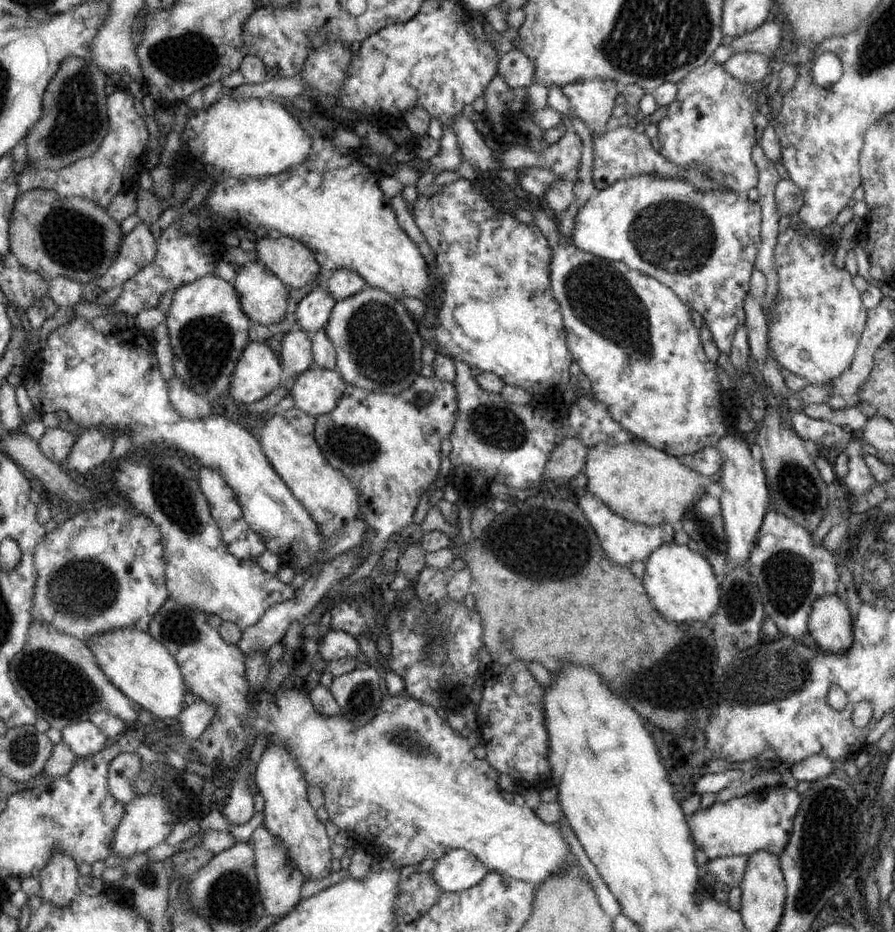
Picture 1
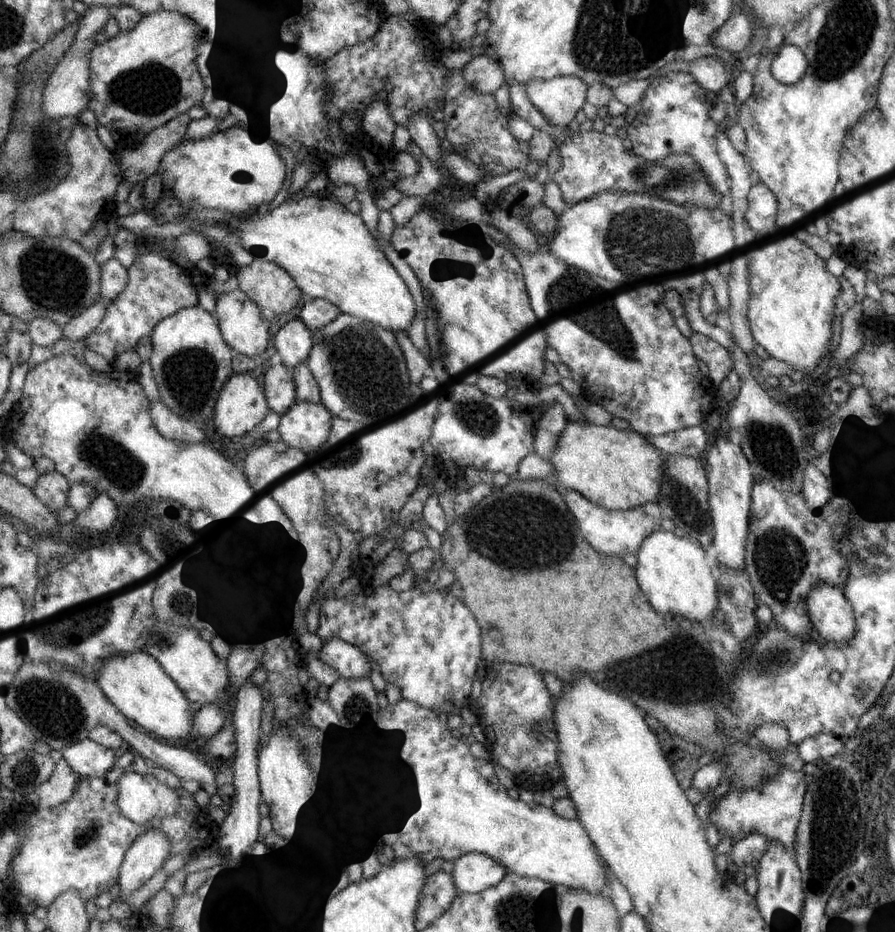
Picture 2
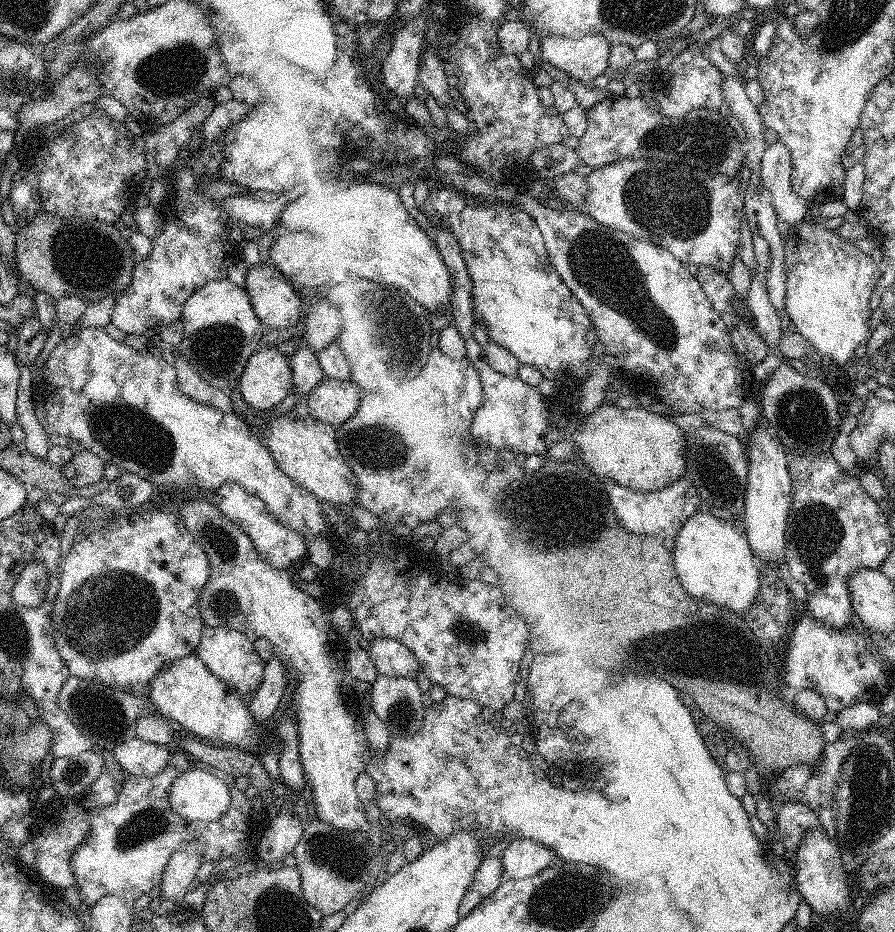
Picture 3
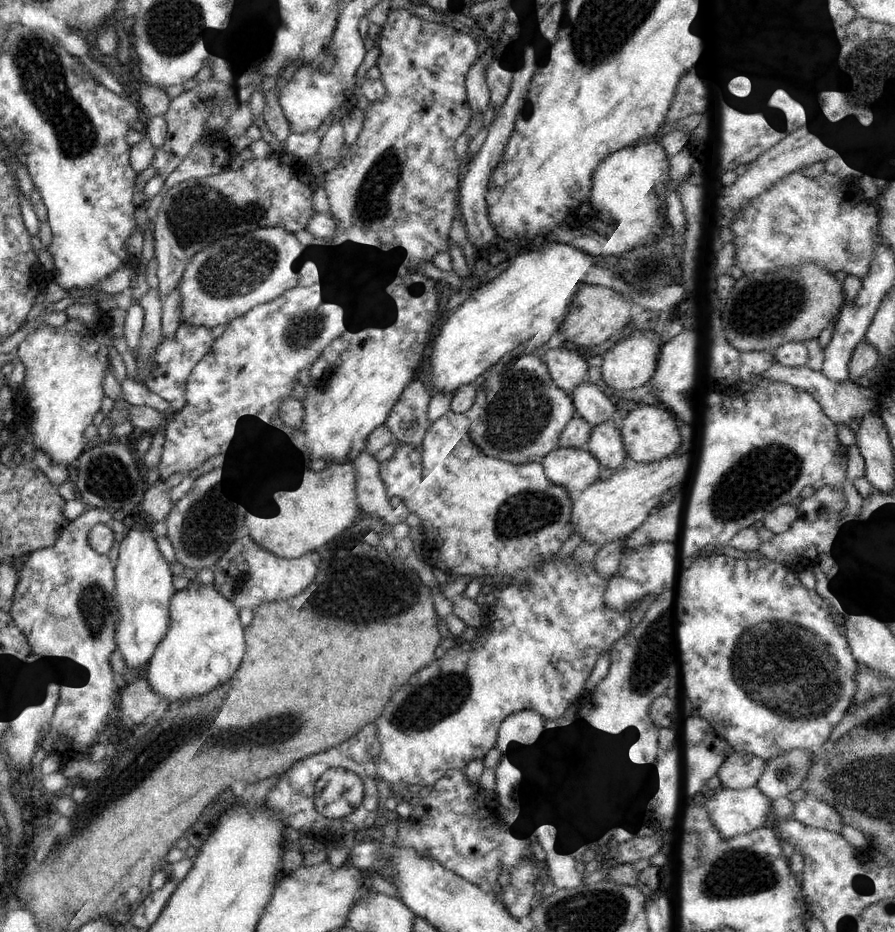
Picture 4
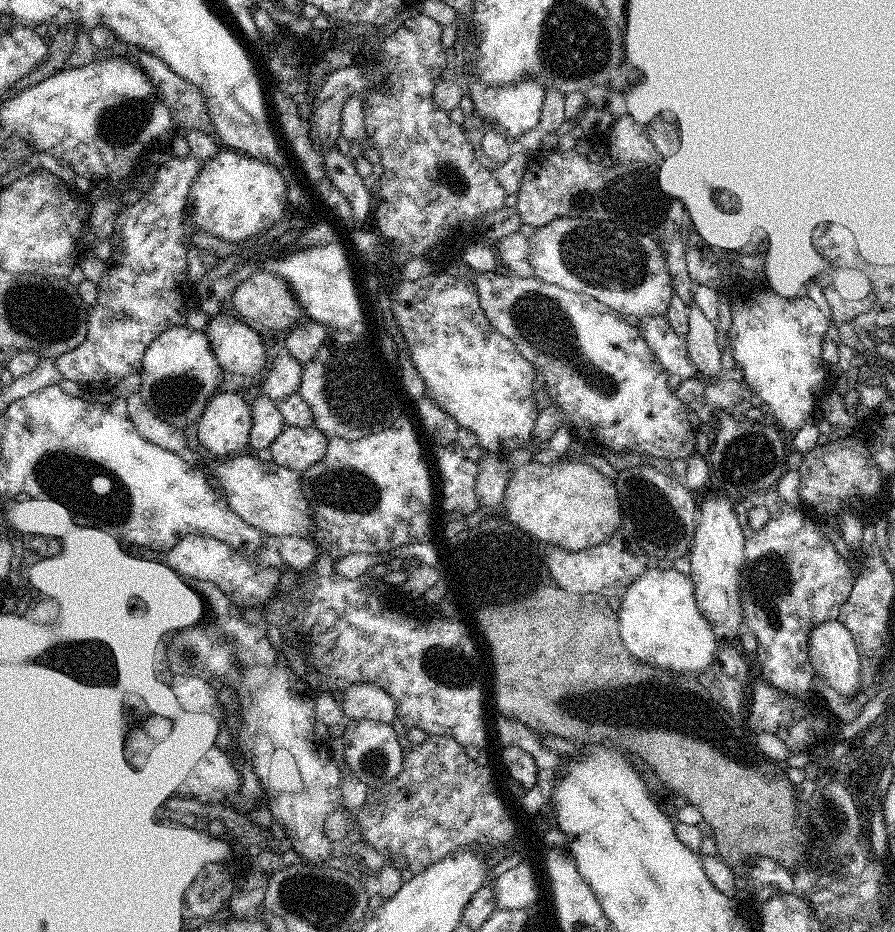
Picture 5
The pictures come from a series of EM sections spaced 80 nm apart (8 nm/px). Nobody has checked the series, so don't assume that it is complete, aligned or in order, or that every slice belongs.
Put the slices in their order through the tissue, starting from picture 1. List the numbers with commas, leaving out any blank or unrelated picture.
1, 2, 3, 5, 4

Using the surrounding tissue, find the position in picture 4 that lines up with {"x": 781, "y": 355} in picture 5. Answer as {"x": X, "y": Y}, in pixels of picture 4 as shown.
{"x": 68, "y": 379}

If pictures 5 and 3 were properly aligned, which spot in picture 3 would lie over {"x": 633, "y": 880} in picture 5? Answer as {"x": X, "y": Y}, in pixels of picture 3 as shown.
{"x": 682, "y": 824}

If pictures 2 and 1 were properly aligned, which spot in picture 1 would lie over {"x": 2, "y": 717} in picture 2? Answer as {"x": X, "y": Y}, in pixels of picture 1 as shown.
{"x": 8, "y": 694}

